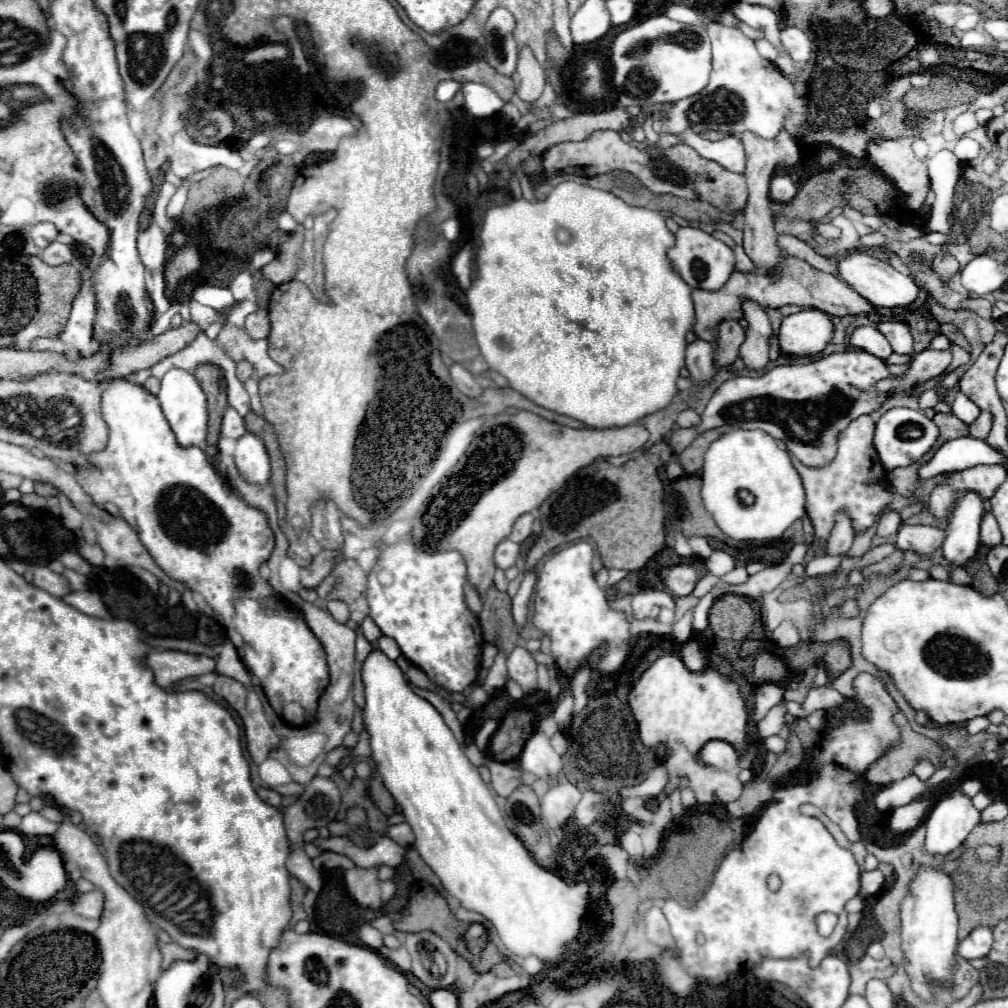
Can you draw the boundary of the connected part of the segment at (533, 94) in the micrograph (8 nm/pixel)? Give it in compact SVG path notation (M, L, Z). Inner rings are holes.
M522 48L518 56L518 68L512 76L516 84L516 94L524 102L536 102L546 86L546 74L544 68L538 64L536 56L532 54L530 48Z

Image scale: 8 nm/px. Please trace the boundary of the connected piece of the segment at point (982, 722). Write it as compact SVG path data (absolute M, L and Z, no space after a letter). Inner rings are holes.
M978 716L978 718L972 718L972 720L966 724L966 730L968 730L970 734L976 734L976 732L986 730L988 726L990 726L990 720L988 720L986 716Z

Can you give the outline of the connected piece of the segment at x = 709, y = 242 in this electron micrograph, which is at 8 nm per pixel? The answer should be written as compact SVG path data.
M680 226L674 236L676 236L676 242L668 250L668 256L674 268L678 270L678 274L686 280L686 284L690 284L692 288L702 288L702 290L722 288L722 284L726 284L726 280L730 278L730 272L734 272L736 268L734 252L724 242L716 240L714 236L694 226Z

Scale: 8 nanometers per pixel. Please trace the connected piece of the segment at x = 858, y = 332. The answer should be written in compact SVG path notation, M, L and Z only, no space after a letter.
M860 326L854 330L852 334L852 344L870 352L872 356L878 356L882 360L886 360L892 354L892 348L888 344L888 340L884 338L884 334L876 328L876 326Z

